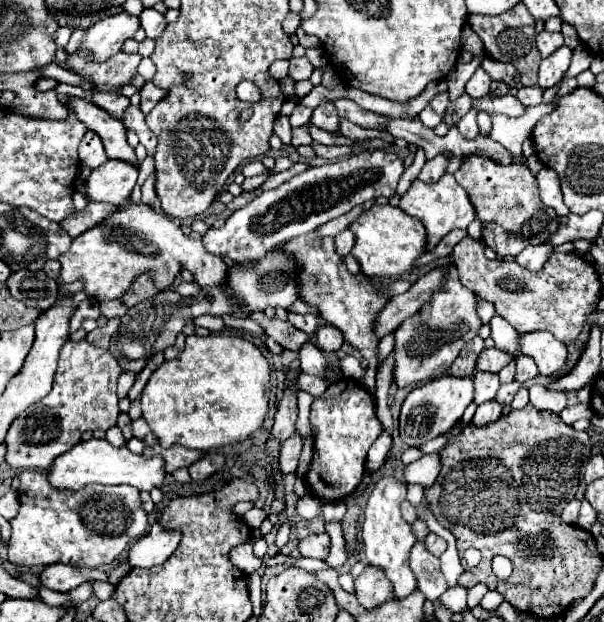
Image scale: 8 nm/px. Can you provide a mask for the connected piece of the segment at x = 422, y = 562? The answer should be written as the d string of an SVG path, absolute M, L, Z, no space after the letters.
M423 519L413 523L413 533L417 537L411 549L411 571L417 577L419 591L429 599L435 601L447 591L447 581L439 569L439 559L425 549L425 537L429 535L429 527Z

